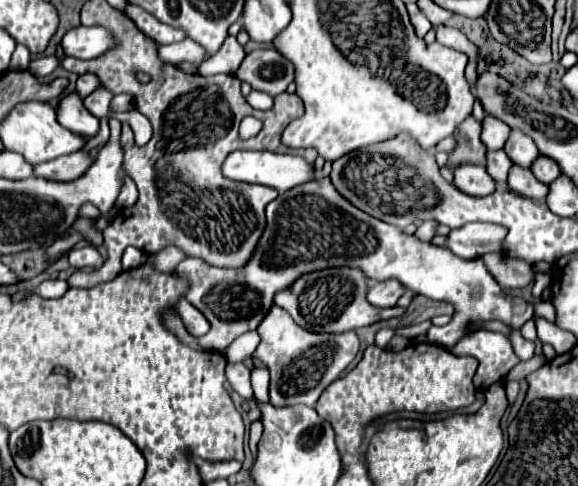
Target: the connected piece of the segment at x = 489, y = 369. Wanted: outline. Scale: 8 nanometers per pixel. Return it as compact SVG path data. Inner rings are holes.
M477 330L467 334L449 352L453 352L455 356L473 356L479 360L479 367L473 378L478 390L487 390L491 384L503 380L507 372L515 364L519 364L509 338L491 330Z

